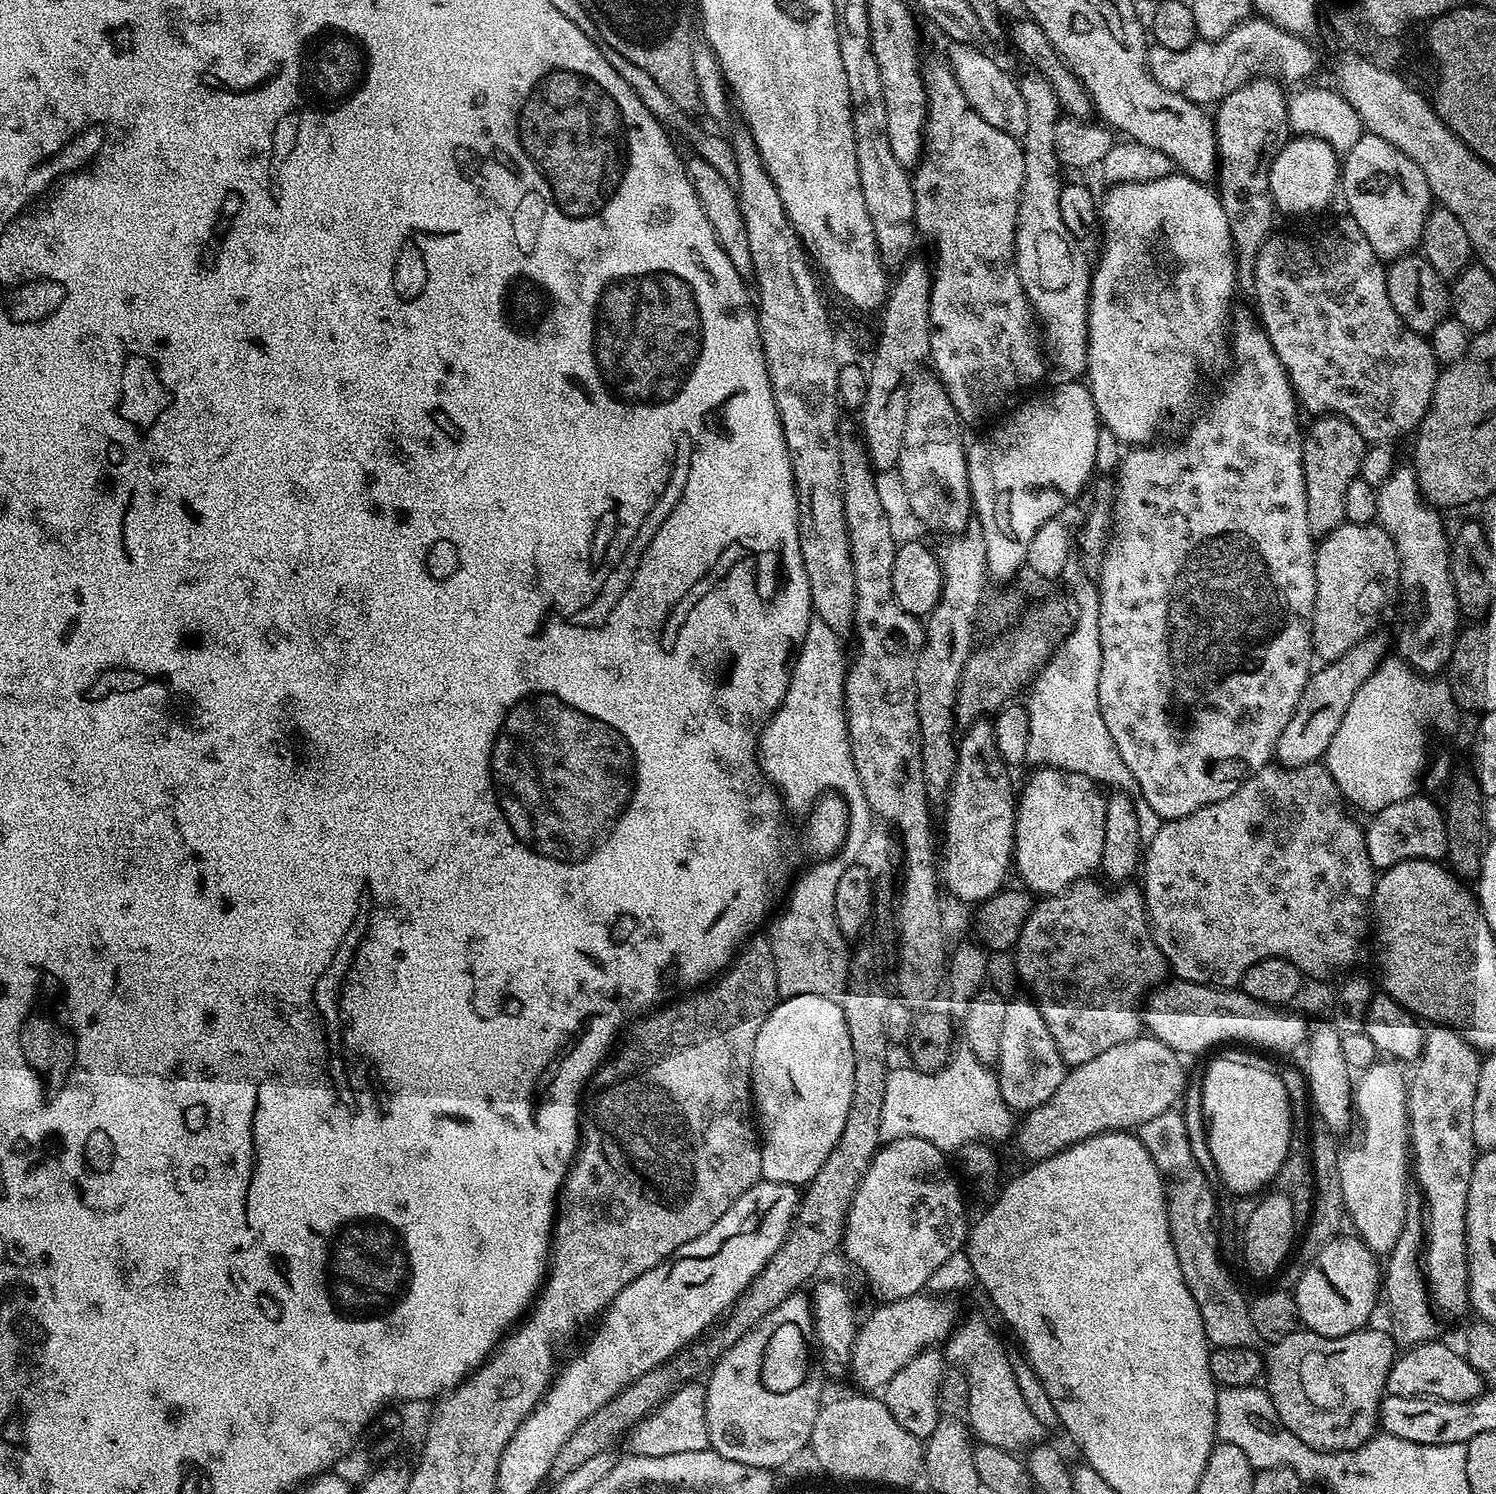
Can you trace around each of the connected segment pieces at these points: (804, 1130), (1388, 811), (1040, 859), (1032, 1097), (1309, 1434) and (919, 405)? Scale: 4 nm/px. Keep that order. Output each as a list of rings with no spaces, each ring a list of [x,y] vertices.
[[[798,994],[797,996],[785,996],[774,1006],[774,1010],[770,1010],[770,1014],[766,1018],[766,1022],[762,1022],[762,1030],[758,1030],[758,1039],[754,1042],[754,1054],[752,1055],[752,1099],[754,1101],[755,1111],[758,1113],[758,1132],[762,1137],[760,1140],[760,1175],[763,1179],[772,1182],[782,1182],[783,1184],[794,1185],[797,1188],[807,1185],[812,1180],[814,1174],[818,1174],[818,1170],[822,1166],[822,1162],[826,1162],[826,1154],[830,1150],[834,1150],[834,1142],[838,1142],[838,1138],[842,1135],[842,1126],[846,1126],[846,1114],[850,1110],[850,1094],[854,1094],[854,1050],[850,1047],[850,1030],[846,1030],[846,1018],[844,1017],[843,1007],[831,996],[819,996],[818,994]]]
[[[1413,794],[1402,802],[1394,802],[1369,819],[1372,821],[1366,824],[1364,837],[1373,868],[1383,870],[1403,860],[1440,862],[1447,857],[1446,826],[1441,805],[1420,795]]]
[[[1040,766],[1035,769],[1036,772],[1024,784],[1024,789],[1019,789],[1018,803],[1016,806],[1016,839],[1014,841],[1014,872],[1020,875],[1019,883],[1023,885],[1027,891],[1033,894],[1055,894],[1064,891],[1065,888],[1071,886],[1075,880],[1083,880],[1091,877],[1092,872],[1101,867],[1104,858],[1104,827],[1106,826],[1106,803],[1105,793],[1100,793],[1097,781],[1092,780],[1088,776],[1083,776],[1077,772],[1064,772],[1060,768],[1049,768]]]
[[[1031,999],[1008,1000],[1006,1018],[1002,1022],[1002,1046],[995,1062],[1002,1098],[1013,1113],[1023,1114],[1042,1106],[1062,1086],[1066,1071],[1064,1059],[1058,1054],[1054,1038],[1048,1036],[1048,1027]]]
[[[1365,1326],[1345,1336],[1319,1336],[1316,1332],[1297,1330],[1286,1334],[1286,1338],[1282,1338],[1267,1349],[1269,1351],[1268,1356],[1266,1352],[1262,1360],[1262,1368],[1266,1376],[1268,1372],[1268,1384],[1266,1383],[1268,1397],[1274,1402],[1274,1410],[1281,1422],[1286,1426],[1286,1430],[1290,1430],[1290,1434],[1294,1434],[1294,1438],[1306,1442],[1306,1446],[1310,1446],[1319,1452],[1349,1452],[1358,1446],[1362,1446],[1367,1440],[1377,1435],[1378,1425],[1380,1423],[1380,1402],[1386,1395],[1390,1366],[1396,1361],[1398,1345],[1393,1340],[1391,1331],[1384,1329],[1383,1332],[1380,1328],[1372,1327]]]
[[[924,370],[912,377],[908,386],[908,409],[906,410],[906,430],[904,431],[904,441],[902,442],[902,450],[900,451],[900,463],[898,465],[898,473],[900,472],[900,484],[904,487],[904,492],[908,495],[908,508],[925,524],[928,528],[937,528],[940,534],[959,534],[969,527],[968,519],[971,521],[974,516],[972,506],[972,491],[970,490],[970,482],[968,481],[968,454],[966,451],[966,439],[960,433],[962,421],[960,415],[954,410],[954,406],[950,402],[950,398],[946,394],[946,390],[942,386],[942,382],[931,371]]]

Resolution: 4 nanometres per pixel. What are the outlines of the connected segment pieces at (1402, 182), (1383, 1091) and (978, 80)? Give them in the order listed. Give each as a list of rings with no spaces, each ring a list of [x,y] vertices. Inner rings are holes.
[[[1362,134],[1342,156],[1339,187],[1348,203],[1347,215],[1358,222],[1366,242],[1381,261],[1391,262],[1409,255],[1424,237],[1424,223],[1434,204],[1426,174],[1402,150],[1390,146],[1386,138]]]
[[[1377,1062],[1377,1063],[1372,1064],[1371,1066],[1369,1066],[1368,1069],[1361,1071],[1359,1073],[1358,1079],[1355,1081],[1355,1084],[1354,1084],[1354,1116],[1355,1116],[1355,1119],[1358,1121],[1358,1128],[1360,1124],[1360,1141],[1358,1141],[1357,1144],[1350,1145],[1348,1149],[1346,1149],[1345,1147],[1343,1151],[1339,1153],[1340,1161],[1338,1162],[1338,1173],[1341,1179],[1342,1198],[1344,1199],[1344,1211],[1346,1213],[1347,1219],[1350,1221],[1350,1224],[1352,1220],[1353,1226],[1356,1227],[1356,1228],[1353,1228],[1355,1235],[1360,1237],[1360,1240],[1363,1242],[1363,1244],[1365,1244],[1365,1246],[1369,1249],[1369,1251],[1371,1251],[1373,1254],[1375,1254],[1377,1257],[1380,1257],[1380,1258],[1387,1257],[1388,1253],[1394,1250],[1394,1242],[1398,1242],[1398,1234],[1402,1234],[1402,1226],[1406,1222],[1406,1214],[1408,1213],[1408,1201],[1410,1199],[1410,1193],[1408,1193],[1408,1184],[1410,1188],[1410,1137],[1408,1134],[1408,1086],[1409,1086],[1409,1081],[1406,1079],[1406,1072],[1404,1076],[1403,1070],[1400,1069],[1403,1067],[1401,1067],[1399,1063],[1396,1063],[1396,1062],[1384,1062],[1384,1063],[1388,1063],[1388,1064],[1383,1064],[1383,1062]]]
[[[955,42],[947,45],[948,56],[946,62],[952,68],[954,78],[958,78],[958,86],[962,86],[962,94],[966,94],[966,102],[974,106],[978,115],[990,122],[994,130],[1002,130],[1002,134],[1023,137],[1026,131],[1026,98],[1022,98],[1019,83],[999,64],[991,60],[984,52],[979,52],[979,47],[971,44],[958,44]]]

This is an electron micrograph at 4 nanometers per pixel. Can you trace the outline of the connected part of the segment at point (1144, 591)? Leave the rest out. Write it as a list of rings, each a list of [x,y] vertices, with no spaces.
[[[1238,316],[1230,324],[1230,356],[1234,367],[1227,373],[1228,381],[1221,386],[1216,401],[1187,425],[1184,440],[1177,444],[1156,442],[1151,446],[1132,446],[1121,458],[1120,469],[1116,472],[1116,500],[1114,496],[1110,504],[1114,527],[1099,561],[1098,634],[1102,646],[1102,670],[1098,670],[1098,706],[1122,762],[1126,762],[1130,774],[1134,774],[1134,782],[1138,782],[1140,796],[1150,802],[1161,821],[1177,820],[1195,808],[1230,798],[1246,777],[1269,767],[1278,738],[1282,730],[1286,730],[1286,722],[1290,722],[1298,698],[1314,671],[1312,615],[1316,601],[1316,544],[1306,522],[1306,478],[1302,466],[1304,438],[1302,424],[1300,428],[1296,421],[1298,401],[1288,369],[1282,366],[1278,354],[1274,354],[1270,338],[1260,327],[1257,317]]]

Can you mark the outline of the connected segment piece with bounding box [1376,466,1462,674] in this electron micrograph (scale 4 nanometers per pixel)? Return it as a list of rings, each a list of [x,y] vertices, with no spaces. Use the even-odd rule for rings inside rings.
[[[1397,466],[1390,478],[1377,491],[1376,515],[1381,528],[1390,534],[1400,555],[1399,587],[1409,588],[1420,595],[1420,616],[1416,616],[1400,632],[1394,648],[1399,659],[1421,674],[1440,674],[1447,669],[1452,650],[1458,639],[1462,613],[1452,585],[1452,571],[1448,565],[1449,533],[1444,533],[1441,513],[1424,499],[1416,481],[1415,467]]]

